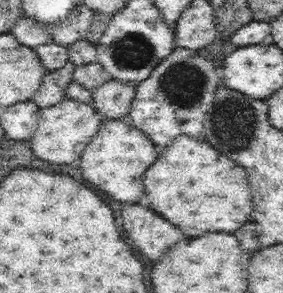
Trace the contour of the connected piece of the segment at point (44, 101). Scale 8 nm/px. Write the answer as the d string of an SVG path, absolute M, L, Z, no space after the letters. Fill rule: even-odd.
M69 61L61 69L49 71L43 77L33 101L39 108L48 108L66 100L66 89L74 76L73 64Z

